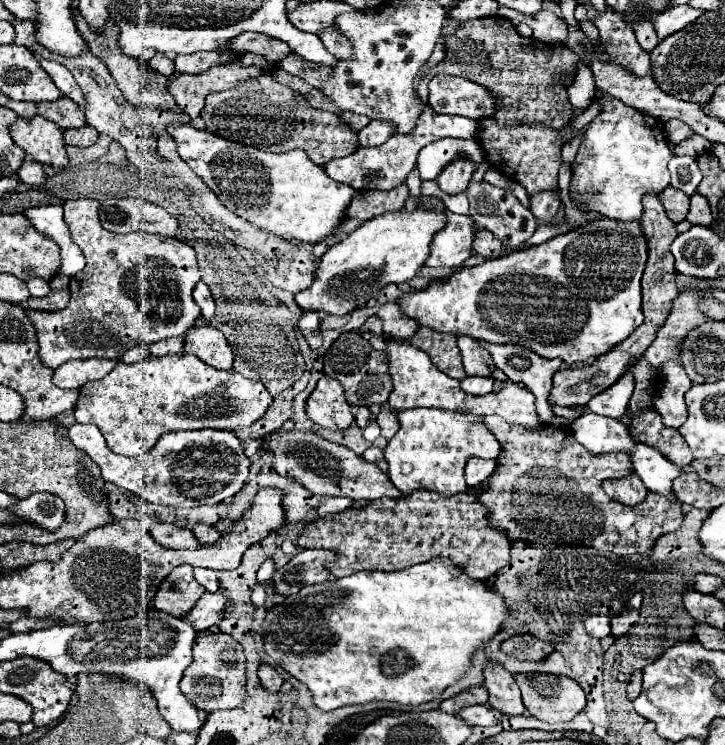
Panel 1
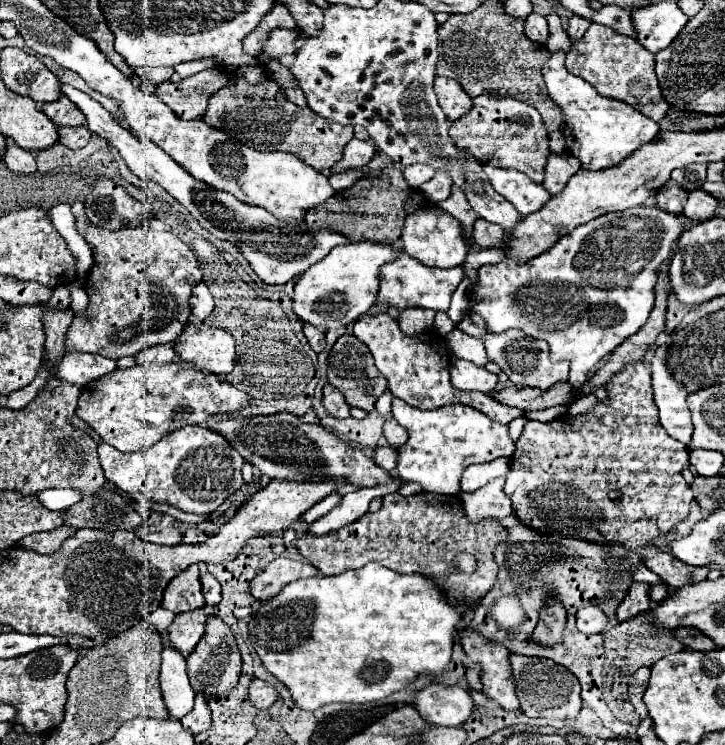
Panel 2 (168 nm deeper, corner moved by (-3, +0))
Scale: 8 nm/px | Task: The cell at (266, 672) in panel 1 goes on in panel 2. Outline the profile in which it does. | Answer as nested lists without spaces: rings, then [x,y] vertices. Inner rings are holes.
[[[252,680],[248,686],[248,700],[254,704],[256,710],[268,710],[278,700],[278,696],[274,686],[262,680]]]

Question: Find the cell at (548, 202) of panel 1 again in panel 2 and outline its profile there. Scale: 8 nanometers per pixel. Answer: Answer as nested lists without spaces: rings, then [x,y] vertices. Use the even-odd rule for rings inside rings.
[[[568,152],[564,154],[550,154],[548,164],[546,164],[546,178],[542,186],[550,194],[558,194],[564,190],[566,182],[580,170],[578,160],[574,160]]]

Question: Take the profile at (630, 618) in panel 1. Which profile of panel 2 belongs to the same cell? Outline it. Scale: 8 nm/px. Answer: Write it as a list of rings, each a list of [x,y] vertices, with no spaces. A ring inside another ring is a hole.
[[[634,582],[628,590],[628,594],[624,596],[622,604],[616,610],[618,622],[626,622],[638,614],[642,614],[646,608],[650,608],[650,596],[648,596],[650,584],[642,584],[642,582]]]

